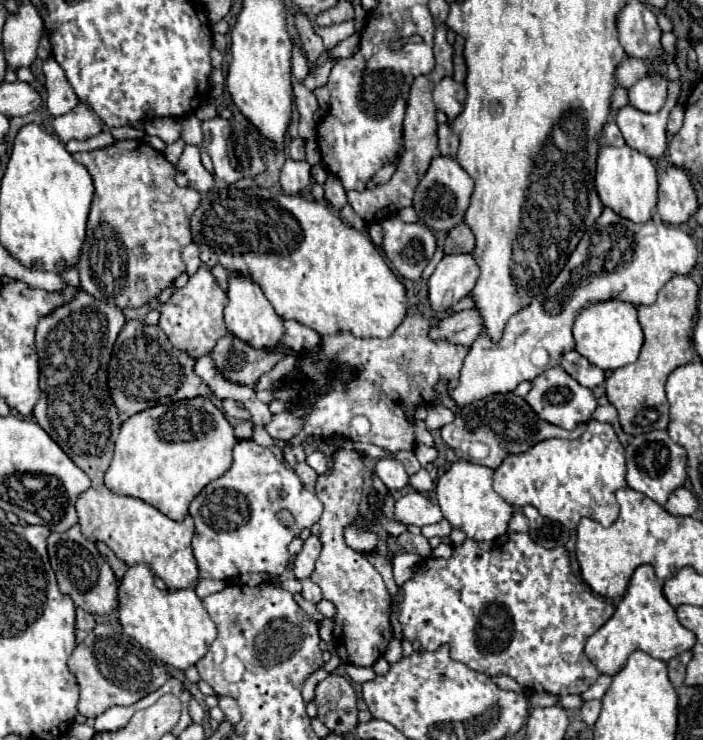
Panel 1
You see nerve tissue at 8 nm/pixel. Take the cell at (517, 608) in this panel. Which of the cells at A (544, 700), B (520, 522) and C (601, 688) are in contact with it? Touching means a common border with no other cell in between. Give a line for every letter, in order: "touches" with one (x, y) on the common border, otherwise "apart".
A: touches (545, 692)
B: touches (518, 532)
C: touches (591, 684)

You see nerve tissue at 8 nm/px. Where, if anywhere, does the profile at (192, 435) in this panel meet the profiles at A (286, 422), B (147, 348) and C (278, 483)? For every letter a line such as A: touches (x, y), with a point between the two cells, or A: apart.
A: apart
B: touches (165, 403)
C: touches (215, 478)

